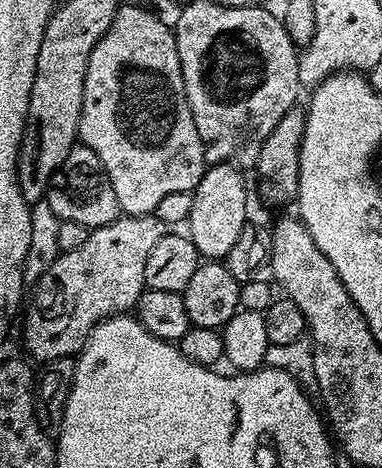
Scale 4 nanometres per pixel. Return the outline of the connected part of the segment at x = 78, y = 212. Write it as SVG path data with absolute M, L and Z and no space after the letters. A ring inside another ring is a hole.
M78 143L71 154L67 154L63 166L59 166L59 170L51 178L44 199L61 221L83 222L83 226L90 230L107 226L122 215L119 198L115 198L111 178L107 178L107 170L103 162L99 162L99 154L95 154L95 150L83 143Z

